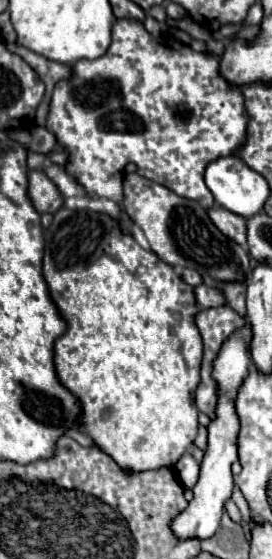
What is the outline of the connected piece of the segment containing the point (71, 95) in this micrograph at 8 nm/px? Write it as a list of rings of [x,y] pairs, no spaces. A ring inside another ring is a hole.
[[[117,19],[117,23],[113,25],[113,41],[107,49],[105,55],[101,55],[99,59],[81,59],[73,65],[73,77],[71,79],[65,79],[65,81],[59,81],[53,89],[53,97],[51,97],[51,103],[49,103],[49,115],[47,115],[47,129],[51,129],[51,133],[57,137],[57,143],[69,151],[69,161],[65,165],[65,171],[75,177],[75,181],[85,189],[85,193],[91,197],[91,199],[111,199],[111,201],[117,201],[121,203],[123,199],[123,169],[129,165],[129,163],[135,163],[137,165],[137,173],[145,179],[151,179],[151,181],[157,181],[159,185],[165,185],[167,189],[173,189],[177,195],[185,197],[185,199],[193,199],[197,201],[201,207],[209,209],[215,205],[213,201],[213,195],[211,191],[207,189],[205,181],[203,181],[203,171],[205,171],[205,165],[219,159],[219,157],[227,157],[231,155],[237,145],[241,145],[245,141],[245,127],[247,127],[247,113],[245,113],[245,105],[243,105],[243,97],[241,97],[241,91],[239,89],[229,89],[227,81],[221,77],[219,73],[219,61],[209,55],[209,53],[197,53],[193,51],[189,45],[181,43],[179,39],[175,39],[173,35],[159,35],[159,37],[153,37],[151,33],[145,31],[143,23],[139,21],[129,21],[129,19]]]

